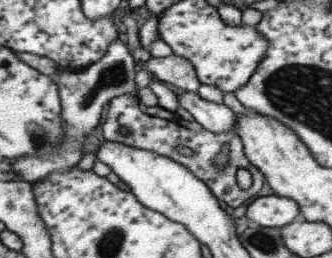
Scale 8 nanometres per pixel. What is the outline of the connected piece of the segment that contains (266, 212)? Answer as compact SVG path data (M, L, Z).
M262 195L246 207L245 217L263 227L286 226L298 216L296 201L284 196Z

